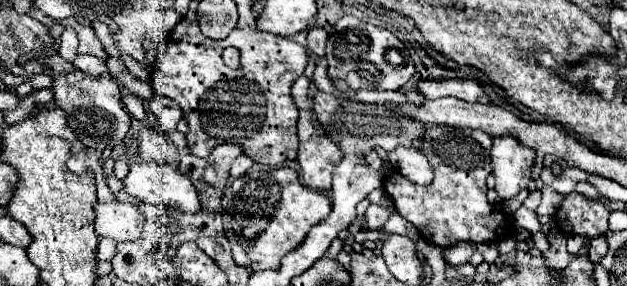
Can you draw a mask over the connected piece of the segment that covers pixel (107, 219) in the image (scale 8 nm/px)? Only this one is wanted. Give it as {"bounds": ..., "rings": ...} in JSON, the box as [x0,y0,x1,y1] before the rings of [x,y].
{"bounds":[95,202,145,242],"rings":[[[127,202],[95,204],[95,214],[95,232],[99,236],[111,238],[115,242],[139,240],[145,218],[137,206]]]}

